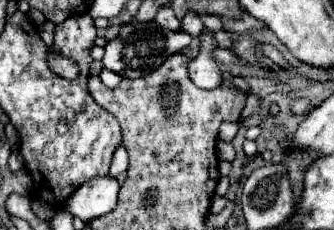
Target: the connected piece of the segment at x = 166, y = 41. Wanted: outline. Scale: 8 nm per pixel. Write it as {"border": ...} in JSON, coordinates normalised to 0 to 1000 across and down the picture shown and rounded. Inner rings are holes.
{"border":[[[431,96],[431,104],[371,104],[359,122],[365,139],[353,139],[353,157],[341,174],[329,174],[317,191],[317,235],[311,235],[311,296],[371,330],[371,339],[419,339],[455,304],[467,304],[473,287],[485,287],[497,270],[503,243],[545,226],[551,209],[563,209],[569,191],[569,148],[533,130],[497,130],[467,96]]]}

